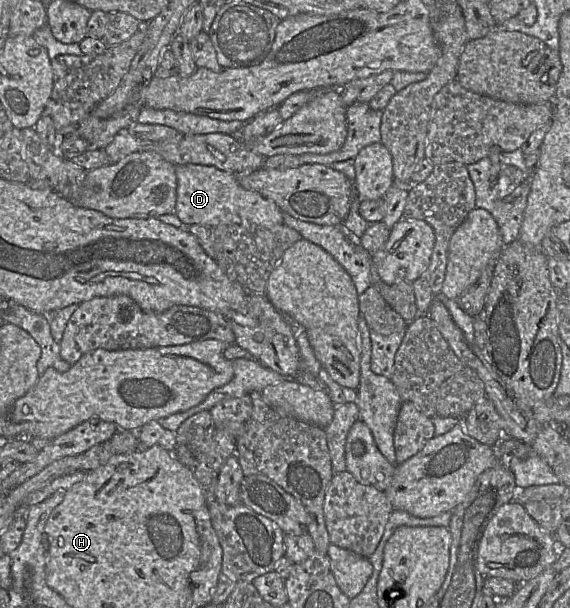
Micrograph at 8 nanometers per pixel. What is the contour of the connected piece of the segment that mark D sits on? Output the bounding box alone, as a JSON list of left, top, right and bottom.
[174,165,284,229]

